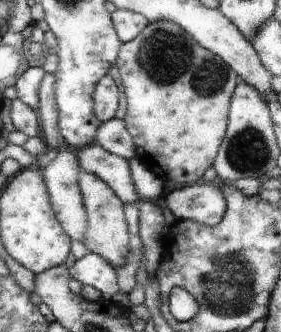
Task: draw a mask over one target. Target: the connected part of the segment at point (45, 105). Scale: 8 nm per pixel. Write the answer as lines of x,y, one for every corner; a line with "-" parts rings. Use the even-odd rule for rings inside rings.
45,73
40,88
40,102
36,114
39,117
39,126
45,137
45,142
53,149
67,147
64,138
58,132
58,106
56,106
56,76

